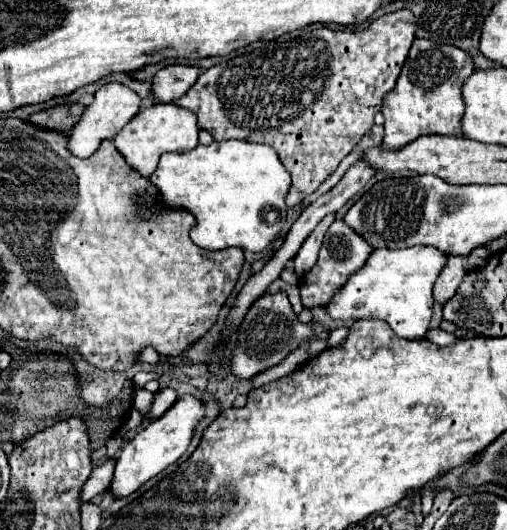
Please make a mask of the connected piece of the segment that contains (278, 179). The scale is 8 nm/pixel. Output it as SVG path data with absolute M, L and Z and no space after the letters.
M241 140L213 142L209 146L199 144L189 154L163 154L157 170L151 174L151 184L159 188L163 202L193 212L197 224L190 231L190 237L197 246L207 250L237 246L249 252L263 252L279 236L279 220L287 216L285 196L291 186L289 174L271 146Z

